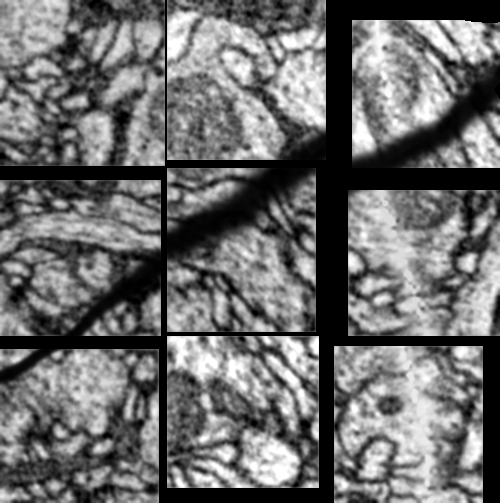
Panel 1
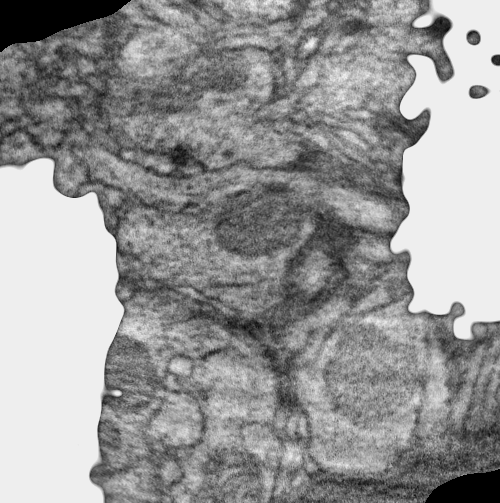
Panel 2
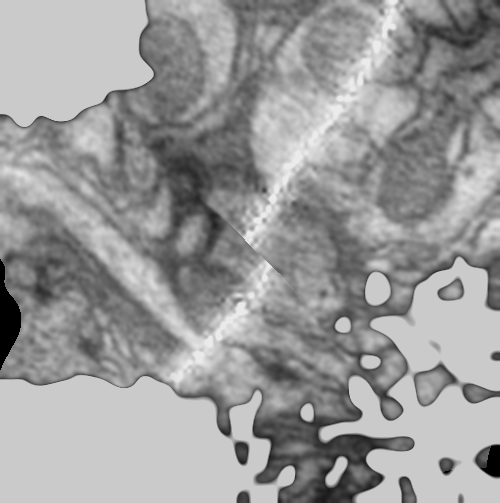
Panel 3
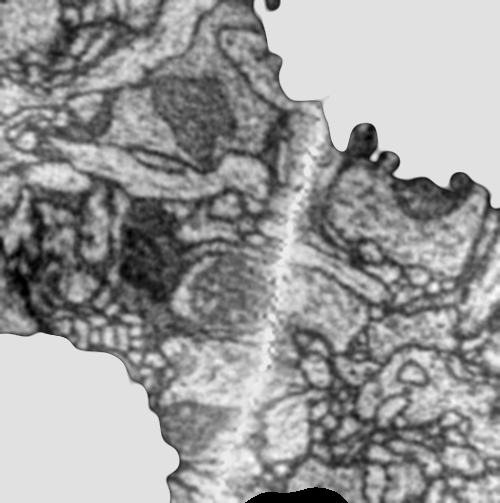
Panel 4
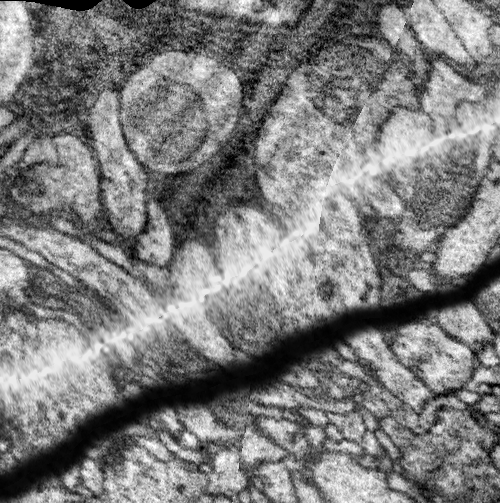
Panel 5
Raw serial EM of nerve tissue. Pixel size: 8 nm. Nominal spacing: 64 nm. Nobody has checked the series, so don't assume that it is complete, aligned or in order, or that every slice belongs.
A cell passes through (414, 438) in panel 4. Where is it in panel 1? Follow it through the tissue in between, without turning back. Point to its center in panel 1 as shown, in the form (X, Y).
(400, 487)

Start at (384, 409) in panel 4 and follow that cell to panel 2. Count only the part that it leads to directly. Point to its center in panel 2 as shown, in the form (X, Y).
(51, 111)

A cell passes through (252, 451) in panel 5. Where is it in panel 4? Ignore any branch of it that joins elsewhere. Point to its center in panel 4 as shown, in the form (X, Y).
(289, 433)

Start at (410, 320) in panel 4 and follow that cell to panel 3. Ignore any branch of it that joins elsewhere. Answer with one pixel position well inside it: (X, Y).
(361, 333)

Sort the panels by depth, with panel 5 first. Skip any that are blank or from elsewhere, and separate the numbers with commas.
5, 3, 2, 1, 4

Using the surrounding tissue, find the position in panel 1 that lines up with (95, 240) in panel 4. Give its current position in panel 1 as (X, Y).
(93, 266)

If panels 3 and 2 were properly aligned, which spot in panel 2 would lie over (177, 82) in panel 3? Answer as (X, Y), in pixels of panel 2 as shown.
(353, 368)

